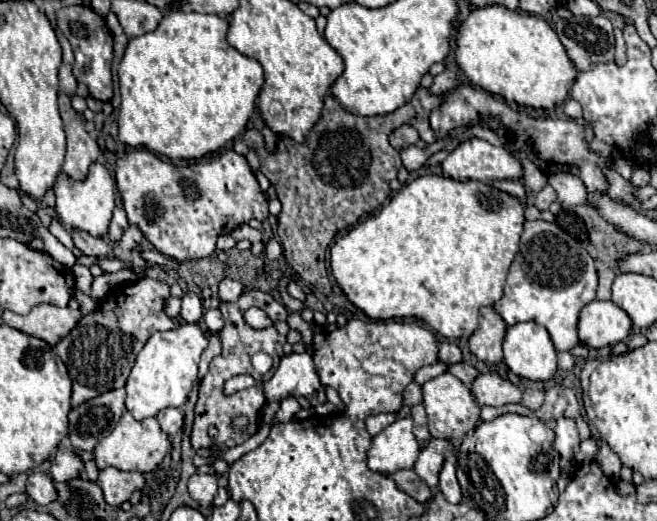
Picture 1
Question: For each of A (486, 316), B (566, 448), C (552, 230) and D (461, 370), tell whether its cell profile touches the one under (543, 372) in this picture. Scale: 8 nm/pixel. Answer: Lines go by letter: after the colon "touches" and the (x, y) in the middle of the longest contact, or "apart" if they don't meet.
A: touches (502, 343)
B: apart
C: touches (538, 324)
D: apart

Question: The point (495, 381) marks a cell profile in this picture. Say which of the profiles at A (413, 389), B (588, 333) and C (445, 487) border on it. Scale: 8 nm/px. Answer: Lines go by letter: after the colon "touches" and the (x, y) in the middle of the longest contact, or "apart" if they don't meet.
A: apart
B: apart
C: apart

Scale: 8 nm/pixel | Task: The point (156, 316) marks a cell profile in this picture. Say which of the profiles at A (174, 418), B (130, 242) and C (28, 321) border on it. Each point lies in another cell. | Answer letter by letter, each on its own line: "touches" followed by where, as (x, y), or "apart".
A: apart
B: apart
C: touches (69, 332)

